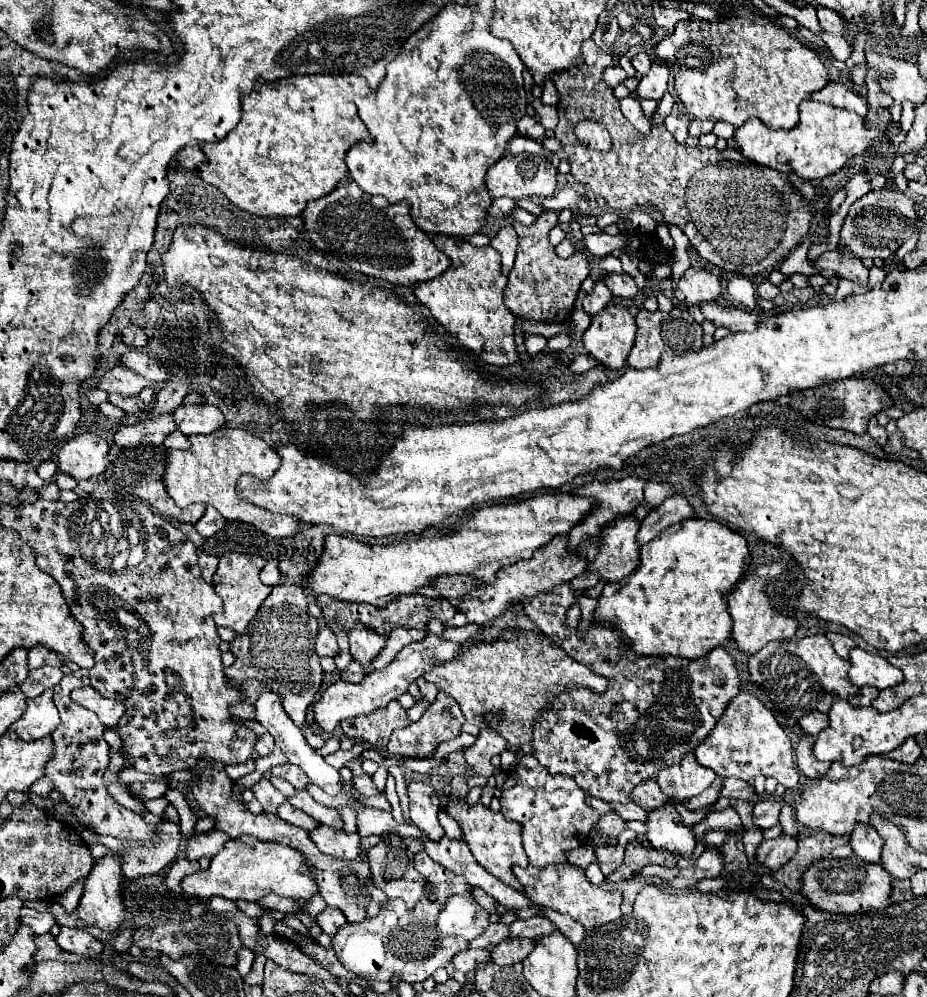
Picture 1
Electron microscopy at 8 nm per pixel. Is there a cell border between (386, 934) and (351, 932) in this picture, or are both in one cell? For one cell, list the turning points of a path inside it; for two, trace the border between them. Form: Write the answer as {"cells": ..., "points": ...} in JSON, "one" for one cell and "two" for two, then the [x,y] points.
{"cells":"one","points":[[366,925]]}

